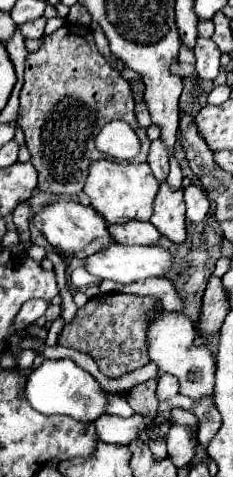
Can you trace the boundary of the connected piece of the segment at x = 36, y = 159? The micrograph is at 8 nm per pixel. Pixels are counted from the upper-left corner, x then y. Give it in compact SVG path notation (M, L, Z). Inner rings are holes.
M65 24L57 32L45 36L43 46L27 56L25 62L25 84L21 90L21 108L19 108L19 120L17 124L25 132L25 142L31 152L31 164L39 172L39 188L53 192L57 196L77 196L77 192L83 190L85 178L87 178L87 168L91 162L101 160L103 154L95 148L95 136L113 118L125 120L131 128L139 130L139 140L141 140L141 152L139 152L139 162L147 160L151 140L147 138L145 130L137 126L135 112L133 112L133 98L131 98L131 88L129 82L109 66L109 62L101 56L101 52L95 46L93 34L87 26L79 24Z

